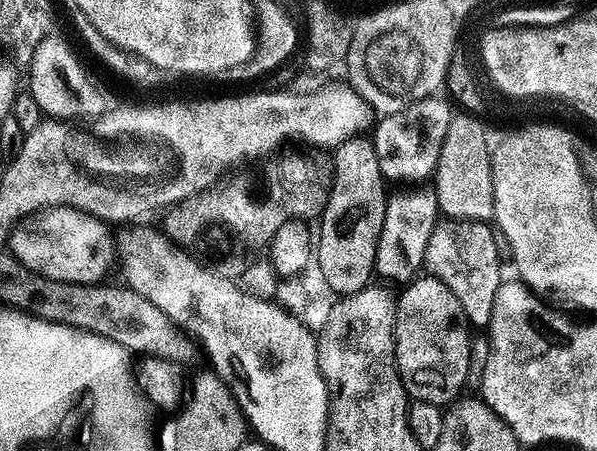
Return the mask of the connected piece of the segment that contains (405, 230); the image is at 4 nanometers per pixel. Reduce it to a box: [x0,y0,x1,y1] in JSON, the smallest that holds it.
[373,186,439,286]

